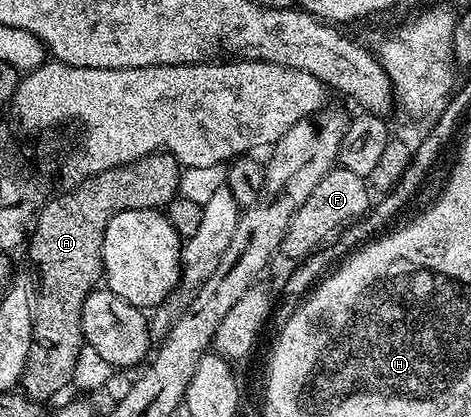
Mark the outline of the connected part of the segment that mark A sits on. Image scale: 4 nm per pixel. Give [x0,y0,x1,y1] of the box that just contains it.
[20,153,182,401]

